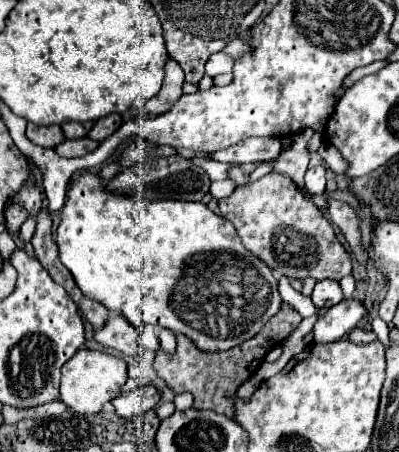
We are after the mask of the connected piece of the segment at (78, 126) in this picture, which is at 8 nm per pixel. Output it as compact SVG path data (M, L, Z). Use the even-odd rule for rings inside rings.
M86 121L86 123L64 123L62 129L64 129L64 135L66 139L80 139L80 137L86 137L88 131L92 129L94 123Z

